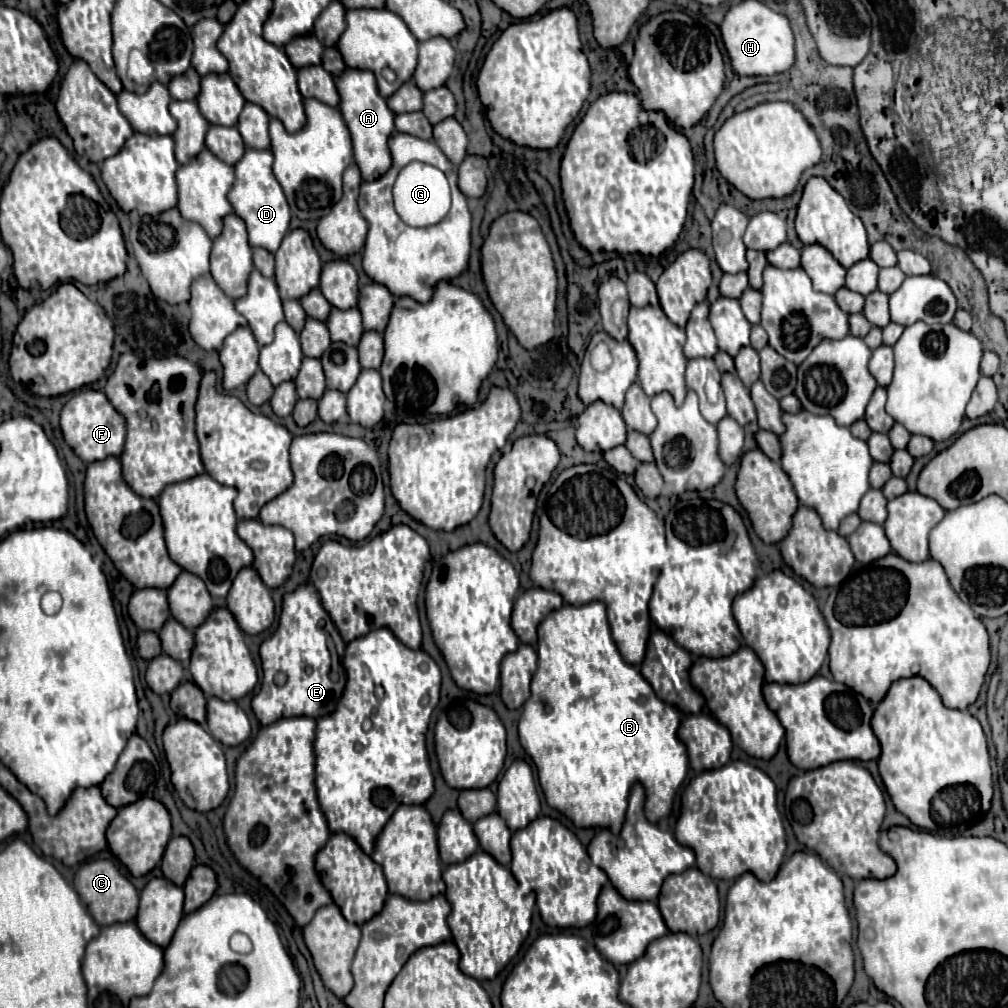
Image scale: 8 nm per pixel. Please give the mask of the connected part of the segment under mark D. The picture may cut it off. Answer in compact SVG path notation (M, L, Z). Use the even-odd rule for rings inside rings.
M248 148L246 154L242 156L242 162L234 166L236 180L228 192L228 200L234 206L234 212L246 222L250 246L252 248L260 246L260 248L266 248L268 252L276 252L280 248L282 238L290 230L290 218L292 218L282 186L272 174L272 162L274 162L274 156L270 150Z

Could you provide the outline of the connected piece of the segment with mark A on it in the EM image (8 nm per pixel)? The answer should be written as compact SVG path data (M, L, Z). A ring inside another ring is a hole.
M346 68L338 78L338 92L342 94L340 112L352 134L354 160L362 172L364 180L376 180L386 174L392 166L392 156L388 150L388 138L394 132L394 112L388 108L386 100L378 94L376 76L368 70L350 70Z

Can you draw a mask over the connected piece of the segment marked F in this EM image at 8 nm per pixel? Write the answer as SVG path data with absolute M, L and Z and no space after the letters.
M84 390L72 396L60 414L60 428L64 440L74 448L74 452L84 462L96 462L104 460L108 456L120 456L124 450L126 440L126 420L124 416L112 406L112 402L106 398L100 390Z

